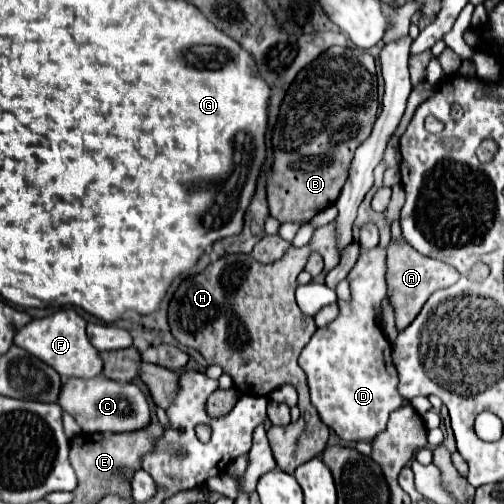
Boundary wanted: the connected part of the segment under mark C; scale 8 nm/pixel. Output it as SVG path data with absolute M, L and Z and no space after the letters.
M96 376L92 380L70 378L60 392L58 404L68 412L82 432L136 432L150 424L150 406L144 392L136 384L120 384L104 376Z

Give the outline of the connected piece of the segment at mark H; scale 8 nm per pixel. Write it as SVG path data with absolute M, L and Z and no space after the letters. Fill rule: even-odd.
M334 224L318 228L306 246L292 246L286 252L286 258L270 264L270 268L256 262L250 254L226 254L208 264L202 272L184 278L168 306L172 336L180 344L198 350L208 364L220 364L234 380L238 392L266 396L282 384L292 384L296 388L302 410L302 434L298 434L294 446L282 446L280 434L278 438L268 436L272 452L276 452L274 458L278 468L290 474L294 474L300 464L322 454L328 442L328 426L318 418L308 396L306 374L302 374L302 368L296 362L300 350L316 332L314 318L302 314L294 302L296 278L304 270L312 252L318 252L324 258L326 272L338 266ZM306 410L308 424L304 420ZM282 450L292 450L292 454L280 454Z

